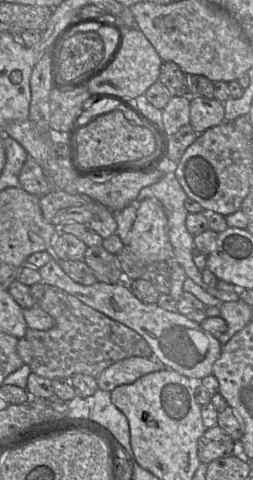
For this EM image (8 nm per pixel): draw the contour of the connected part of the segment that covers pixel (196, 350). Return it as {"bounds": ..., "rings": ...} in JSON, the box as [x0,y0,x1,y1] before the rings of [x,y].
{"bounds":[39,257,222,379],"rings":[[[55,257],[39,269],[42,283],[58,287],[79,299],[85,305],[131,328],[146,340],[156,356],[167,368],[189,379],[203,379],[213,373],[213,365],[220,357],[222,346],[200,324],[179,312],[169,312],[157,304],[145,304],[128,288],[128,283],[97,282],[84,286],[73,281],[59,266]]]}

